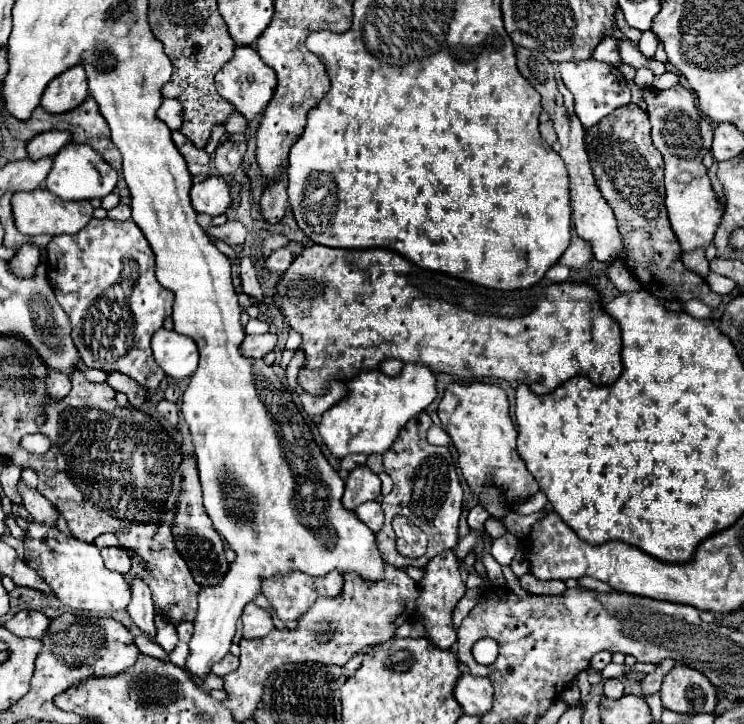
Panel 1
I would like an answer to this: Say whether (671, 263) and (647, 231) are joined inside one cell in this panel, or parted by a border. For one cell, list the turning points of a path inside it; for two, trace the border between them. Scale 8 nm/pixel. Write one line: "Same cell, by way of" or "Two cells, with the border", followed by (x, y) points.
Same cell, by way of (659, 244)

